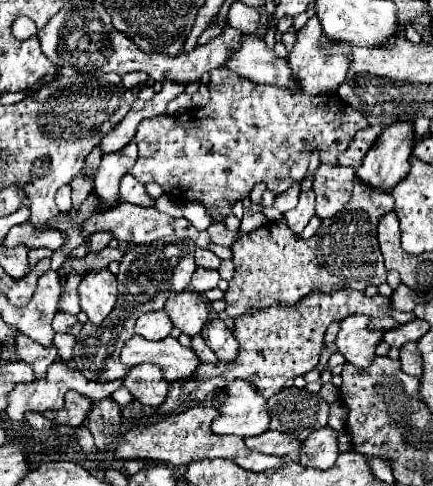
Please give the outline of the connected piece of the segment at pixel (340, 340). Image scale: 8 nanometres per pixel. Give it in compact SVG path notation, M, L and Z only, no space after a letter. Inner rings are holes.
M351 315L341 321L341 331L335 339L339 353L357 367L369 367L375 359L375 347L383 341L383 329L369 329L365 315Z

